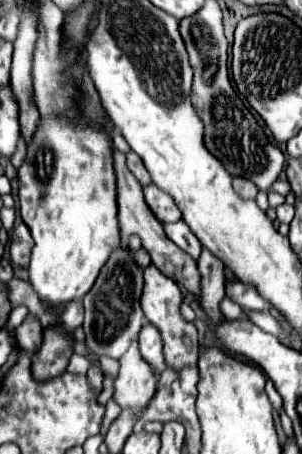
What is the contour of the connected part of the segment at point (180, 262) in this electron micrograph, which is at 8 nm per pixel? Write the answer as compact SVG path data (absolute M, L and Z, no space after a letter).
M113 148L113 158L115 158L115 172L117 172L117 202L119 202L119 226L121 226L121 234L125 236L139 236L141 238L141 246L149 252L151 262L171 280L175 280L177 284L181 284L185 290L189 290L195 300L199 302L199 270L197 270L197 262L185 254L183 250L179 250L163 232L163 224L155 218L155 214L151 214L145 198L143 198L143 188L137 182L137 178L131 174L131 170L125 164L125 156Z

